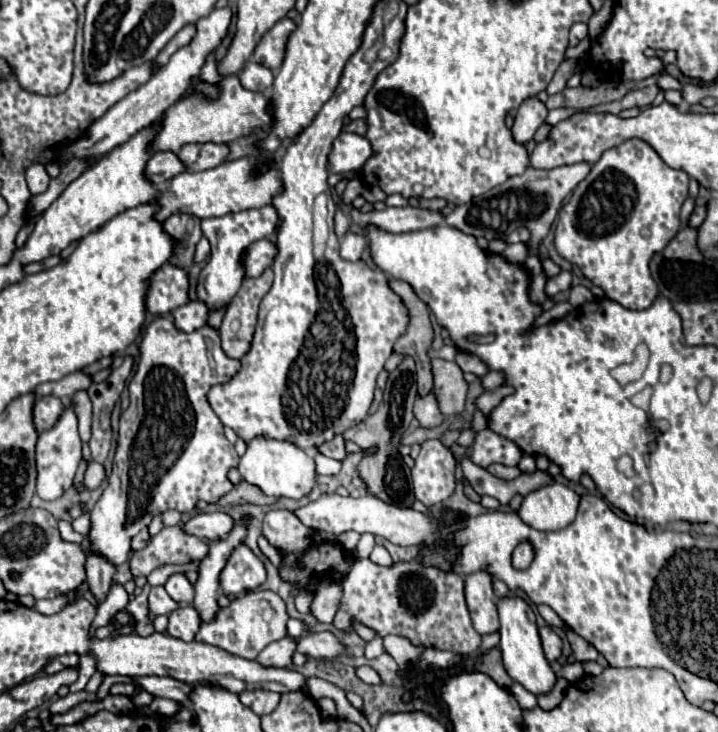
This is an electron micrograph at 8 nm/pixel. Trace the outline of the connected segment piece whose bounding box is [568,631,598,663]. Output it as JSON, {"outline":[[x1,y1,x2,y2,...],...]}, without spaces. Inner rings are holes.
{"outline":[[574,631,568,633,568,641,572,645,572,653,574,653,578,663,588,663,588,661,596,661,598,659,598,651,590,643,586,643,580,635,576,635]]}

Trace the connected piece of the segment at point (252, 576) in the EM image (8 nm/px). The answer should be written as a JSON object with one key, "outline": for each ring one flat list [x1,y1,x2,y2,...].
{"outline":[[240,543,228,557,220,571,220,587,226,595,252,591,266,581,264,563,252,553,252,549]]}

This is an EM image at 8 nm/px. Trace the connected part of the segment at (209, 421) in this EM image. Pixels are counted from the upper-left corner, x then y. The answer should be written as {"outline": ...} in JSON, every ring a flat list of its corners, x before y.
{"outline":[[158,317,146,329,146,335,140,345,140,361,136,373,128,385,130,407,120,417,120,435,112,461,112,473,108,485,102,491,102,497,92,507,92,547,108,557,114,565,120,565,130,555,130,539,148,527,154,515,174,509,180,513,190,513,196,507,196,501,218,503,234,487,228,479,228,471,238,465,238,453,234,445,224,437,224,429,216,413,206,401,206,393,212,385,228,381,238,373,240,361,232,359,220,347,218,329,206,325,206,333,196,329,192,333,180,333,172,317]]}

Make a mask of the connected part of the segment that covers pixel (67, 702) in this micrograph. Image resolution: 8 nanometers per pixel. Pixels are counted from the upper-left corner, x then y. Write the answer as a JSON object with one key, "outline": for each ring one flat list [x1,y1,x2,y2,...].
{"outline":[[80,691,80,693,70,693,70,695,66,695,66,697,60,697,58,701,54,701,52,705,50,705,50,713,54,715,54,713,66,713,68,709,72,709,74,705,78,705,80,701,86,701,88,699,88,693,86,691]]}

